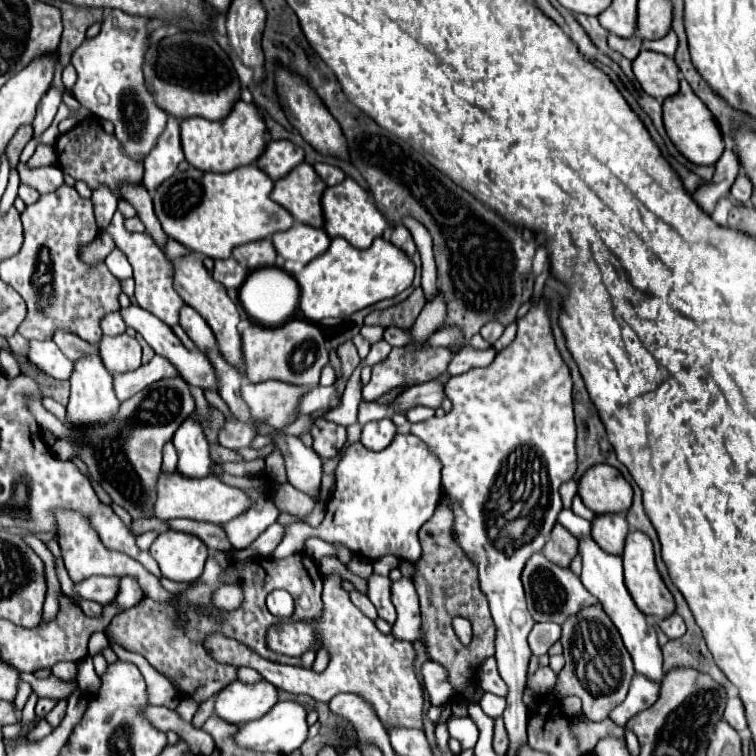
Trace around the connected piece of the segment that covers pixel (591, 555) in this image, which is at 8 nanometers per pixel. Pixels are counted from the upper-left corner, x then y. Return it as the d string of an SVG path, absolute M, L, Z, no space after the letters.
M590 537L580 541L578 547L580 555L582 555L582 583L584 587L602 603L604 611L608 613L608 617L612 619L612 623L616 625L616 629L622 635L622 641L634 661L634 669L636 673L644 675L646 679L660 683L664 677L664 669L662 669L662 651L658 647L658 639L656 639L656 631L654 627L650 627L646 623L646 615L636 607L634 599L630 597L626 585L624 585L624 573L622 573L622 559L616 555L608 555L604 553Z

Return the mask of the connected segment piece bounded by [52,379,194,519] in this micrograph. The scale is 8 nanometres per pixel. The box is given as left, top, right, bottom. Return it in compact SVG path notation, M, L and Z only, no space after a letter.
M182 379L158 381L156 385L148 385L138 395L120 403L118 413L104 425L72 427L66 423L70 439L56 439L52 449L62 461L80 459L88 467L92 481L100 483L112 501L122 505L132 519L152 517L156 477L162 467L162 447L172 441L176 429L192 411L194 401Z

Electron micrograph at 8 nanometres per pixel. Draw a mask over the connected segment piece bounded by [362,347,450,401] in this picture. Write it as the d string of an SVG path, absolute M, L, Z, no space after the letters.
M394 347L386 361L372 367L372 379L370 379L370 383L366 383L362 387L362 399L374 401L382 393L390 391L392 387L410 387L433 380L446 371L448 363L450 363L450 349L446 349L446 347L432 347L432 349L428 349L428 353L420 353L420 357L416 357L416 361L408 361L408 357L404 357L404 349Z

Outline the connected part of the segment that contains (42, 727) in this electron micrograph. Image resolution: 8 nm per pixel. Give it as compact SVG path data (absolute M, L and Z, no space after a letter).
M42 721L32 733L28 733L28 739L30 741L40 741L42 737L46 737L46 735L50 735L54 731L54 727L48 723L48 721Z

